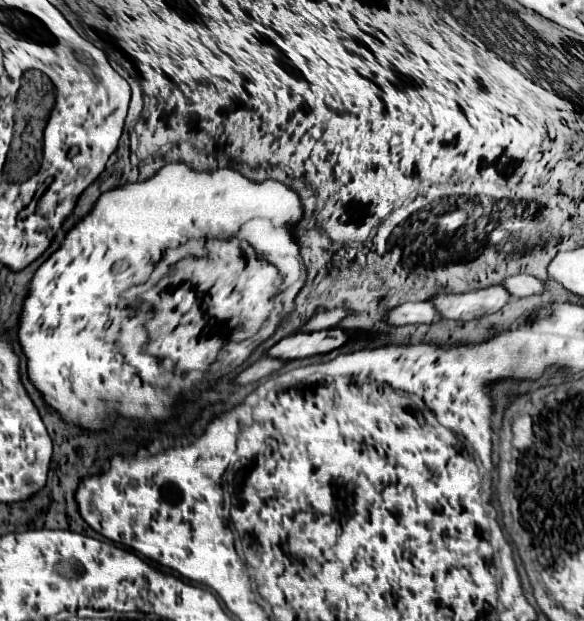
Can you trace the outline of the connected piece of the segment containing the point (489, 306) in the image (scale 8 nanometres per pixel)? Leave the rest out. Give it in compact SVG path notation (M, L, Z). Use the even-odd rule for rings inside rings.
M499 284L499 286L491 286L485 290L475 290L467 294L449 294L449 296L441 294L433 298L433 304L443 318L473 320L501 310L509 300L511 300L509 292L505 292L505 288Z

